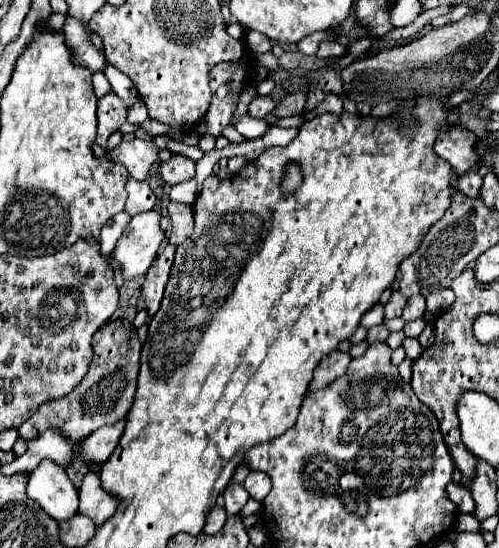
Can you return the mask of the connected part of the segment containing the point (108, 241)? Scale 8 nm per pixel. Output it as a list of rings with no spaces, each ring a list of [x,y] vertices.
[[[119,212],[115,218],[111,218],[111,222],[107,222],[101,230],[101,238],[99,238],[99,246],[101,246],[101,254],[107,258],[109,264],[113,264],[111,252],[115,248],[115,242],[119,240],[119,236],[123,234],[127,222],[131,220],[131,216],[127,212]]]

